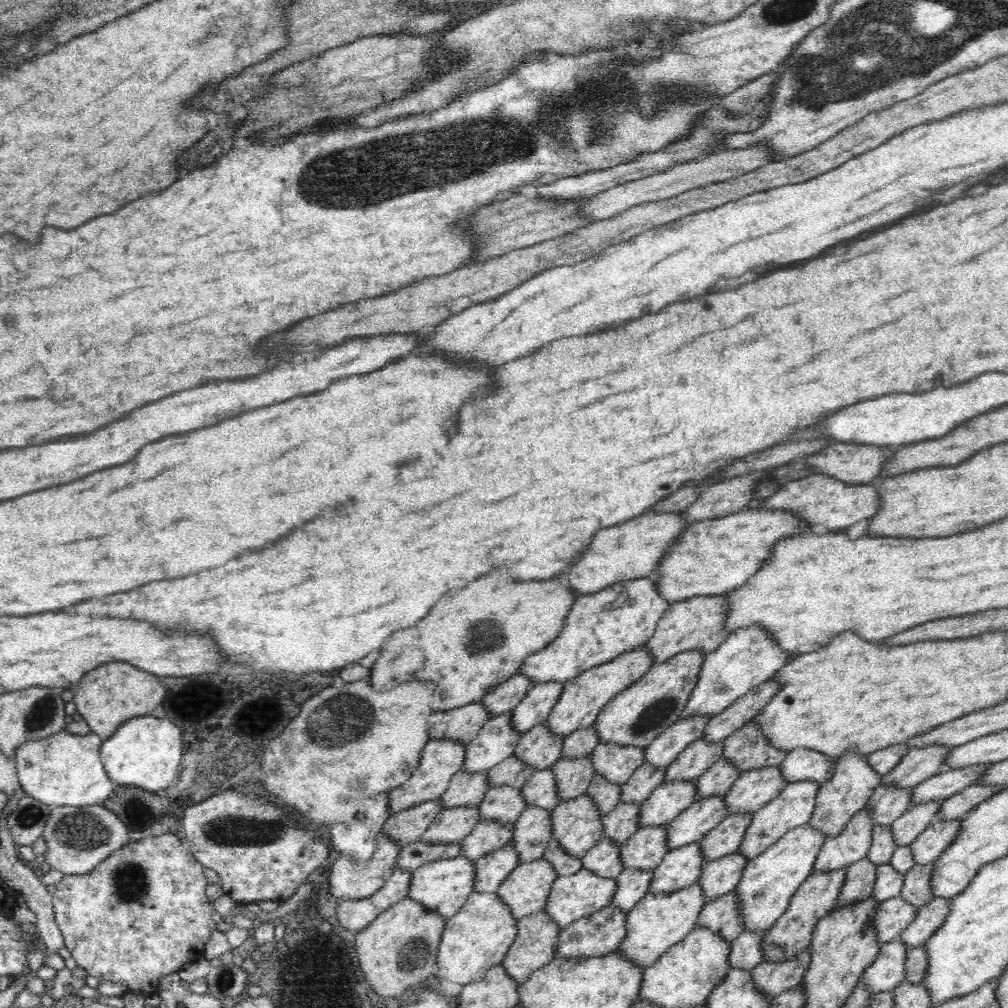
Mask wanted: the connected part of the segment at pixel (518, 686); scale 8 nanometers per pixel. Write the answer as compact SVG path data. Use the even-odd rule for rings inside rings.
M520 672L483 696L481 702L490 712L490 716L496 716L516 708L533 685L532 679Z

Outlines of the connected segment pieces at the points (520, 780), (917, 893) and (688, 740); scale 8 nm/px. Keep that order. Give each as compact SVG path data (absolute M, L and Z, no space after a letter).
M508 757L488 770L489 788L498 788L499 785L513 785L514 788L524 787L524 782L537 770L528 767L518 757Z
M934 863L925 865L915 864L906 872L904 886L900 892L900 897L908 903L918 907L928 904L930 900L934 899L932 895L932 870L934 870Z
M708 715L680 718L672 726L666 727L646 747L644 763L650 763L657 768L667 767L680 752L703 736L708 720Z

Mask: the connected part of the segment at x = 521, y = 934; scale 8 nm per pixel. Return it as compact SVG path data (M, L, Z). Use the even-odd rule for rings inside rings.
M544 909L531 912L529 915L519 918L517 925L518 934L516 940L514 940L506 956L504 956L504 960L500 963L502 967L505 968L507 974L509 974L513 980L517 980L518 984L521 985L526 982L528 977L535 971L538 971L539 968L545 967L559 958L559 956L557 956L557 940L561 928L558 927L558 923L556 923Z

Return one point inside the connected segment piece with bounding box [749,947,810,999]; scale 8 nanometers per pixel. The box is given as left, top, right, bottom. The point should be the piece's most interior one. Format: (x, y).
(771, 978)

